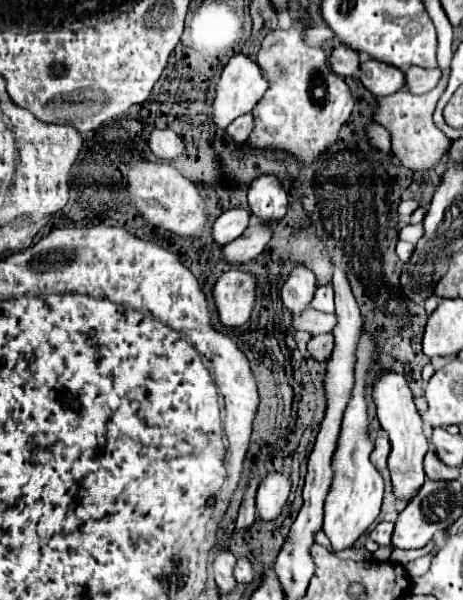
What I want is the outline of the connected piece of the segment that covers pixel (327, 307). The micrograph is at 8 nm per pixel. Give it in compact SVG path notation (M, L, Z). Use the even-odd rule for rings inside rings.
M324 285L318 287L314 293L314 299L310 301L312 309L318 309L322 313L334 313L334 293L332 293L332 285Z

